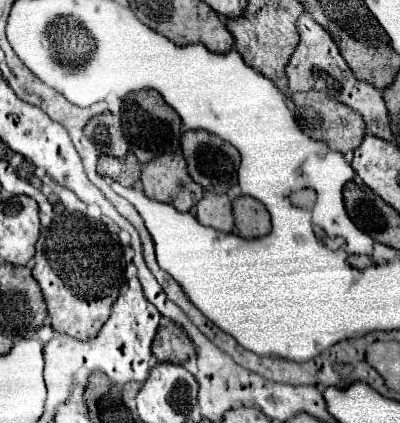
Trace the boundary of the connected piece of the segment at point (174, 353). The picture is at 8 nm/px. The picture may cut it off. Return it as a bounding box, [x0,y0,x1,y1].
[153,323,195,365]

